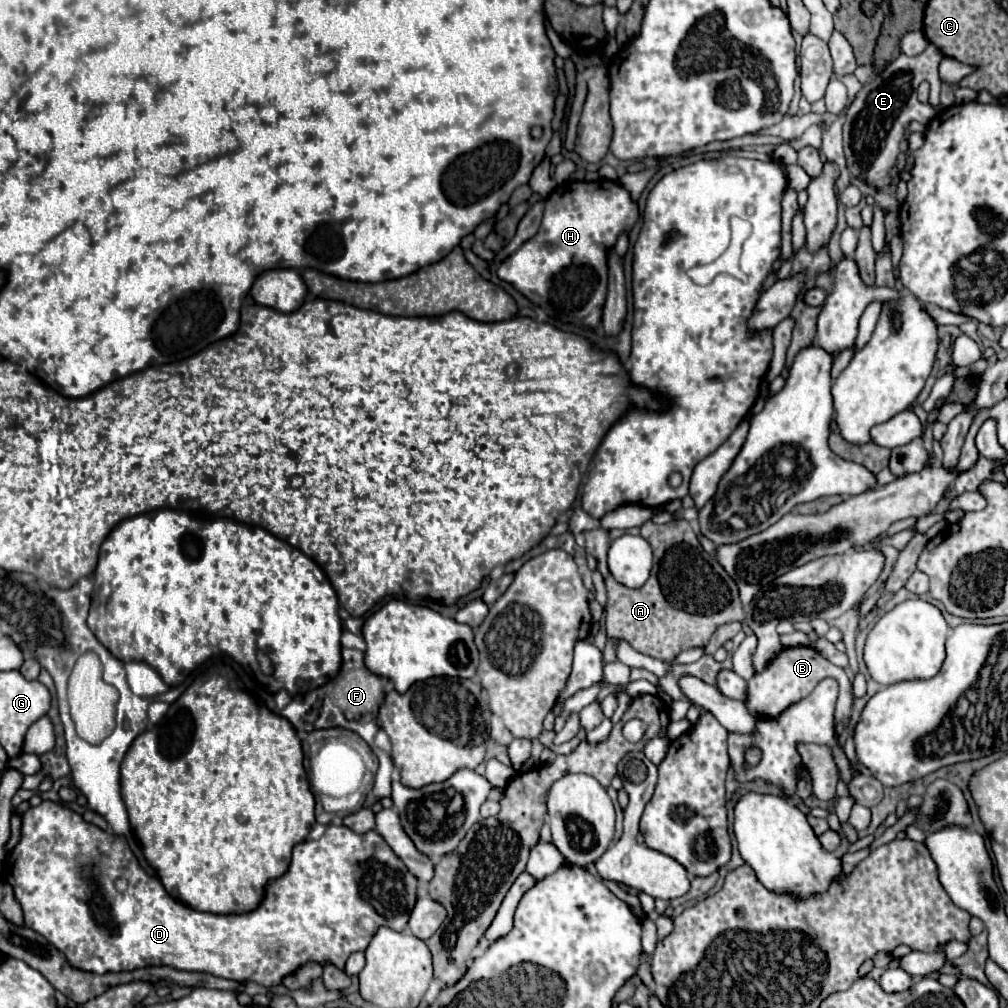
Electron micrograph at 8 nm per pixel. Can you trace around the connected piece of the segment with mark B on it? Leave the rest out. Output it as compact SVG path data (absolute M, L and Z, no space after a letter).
M795 646L795 648L783 648L773 662L769 662L769 666L761 672L755 674L749 682L749 698L747 698L747 708L753 716L765 716L765 718L775 718L777 714L781 714L789 704L799 702L801 698L805 698L815 688L815 686L825 677L835 678L839 682L839 700L837 700L837 708L835 708L835 720L837 720L837 734L841 734L843 726L839 722L843 722L849 714L851 714L851 706L853 706L853 694L851 694L851 682L847 678L847 674L843 672L843 668L831 664L827 658L823 658L815 648L807 648L807 646Z

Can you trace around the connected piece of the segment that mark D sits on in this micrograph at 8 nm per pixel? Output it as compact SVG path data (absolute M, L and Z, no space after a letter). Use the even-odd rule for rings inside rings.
M41 802L39 806L35 808L29 808L25 814L23 814L23 824L21 824L21 840L19 844L15 846L15 850L11 852L7 864L5 864L5 874L7 874L7 882L13 886L15 890L15 898L17 902L21 904L23 908L23 916L25 916L25 926L29 926L31 930L39 932L43 938L47 938L49 944L53 944L61 954L65 954L67 962L73 966L73 968L79 968L79 970L85 970L85 972L95 972L95 974L107 974L107 972L123 972L123 970L137 970L137 968L145 968L145 966L171 966L171 968L177 968L177 970L185 970L185 972L207 972L207 974L213 974L213 976L219 976L219 978L229 978L229 980L237 980L237 982L255 982L255 984L261 984L261 986L277 986L281 984L281 980L293 972L297 972L303 964L307 962L319 962L321 966L325 964L333 964L337 966L339 970L345 968L345 962L349 958L351 952L357 952L357 950L365 950L367 944L371 942L373 934L377 932L377 928L381 926L387 926L391 930L397 930L397 932L403 932L407 922L409 922L409 914L417 902L417 878L413 878L413 874L409 874L407 866L401 862L401 858L397 858L393 854L393 850L389 850L389 844L381 838L381 834L377 834L377 830L371 830L371 832L365 832L365 834L355 834L353 830L349 830L347 826L335 826L335 824L329 824L325 834L319 838L319 840L305 840L301 844L297 844L293 848L293 860L291 860L291 866L289 870L267 884L265 892L265 900L261 902L261 906L253 912L247 912L247 914L209 914L209 912L199 912L199 910L193 910L181 902L175 902L163 888L163 884L157 880L157 878L151 878L137 862L137 858L133 856L133 852L129 850L127 846L127 840L121 838L121 836L115 836L115 834L109 834L109 832L103 832L99 830L97 826L93 824L87 824L77 812L65 808L63 804L55 804L55 802ZM117 878L125 878L127 880L127 890L119 892L115 888L115 880Z

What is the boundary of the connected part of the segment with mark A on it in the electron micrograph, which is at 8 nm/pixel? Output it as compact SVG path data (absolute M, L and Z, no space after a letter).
M687 520L641 526L641 536L653 548L653 570L649 582L641 590L629 590L615 582L609 574L607 588L607 636L623 638L637 652L673 660L679 652L693 646L707 646L711 634L727 622L743 620L743 608L735 582L725 574L721 564L707 554Z

